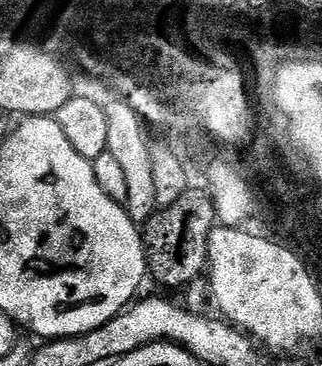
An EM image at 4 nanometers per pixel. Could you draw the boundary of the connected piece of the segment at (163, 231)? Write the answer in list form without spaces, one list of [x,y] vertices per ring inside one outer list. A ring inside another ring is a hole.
[[[189,188],[174,204],[159,209],[144,226],[146,264],[151,279],[178,290],[190,286],[208,270],[208,242],[216,224],[213,197],[205,189]]]

